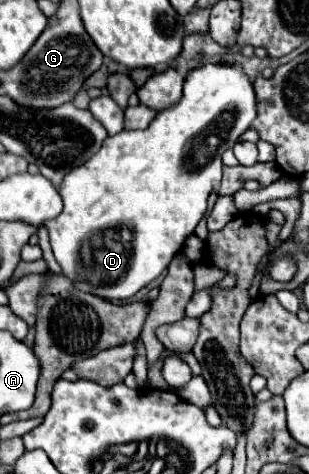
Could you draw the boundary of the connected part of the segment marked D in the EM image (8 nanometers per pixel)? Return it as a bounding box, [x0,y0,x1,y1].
[45,63,257,299]

